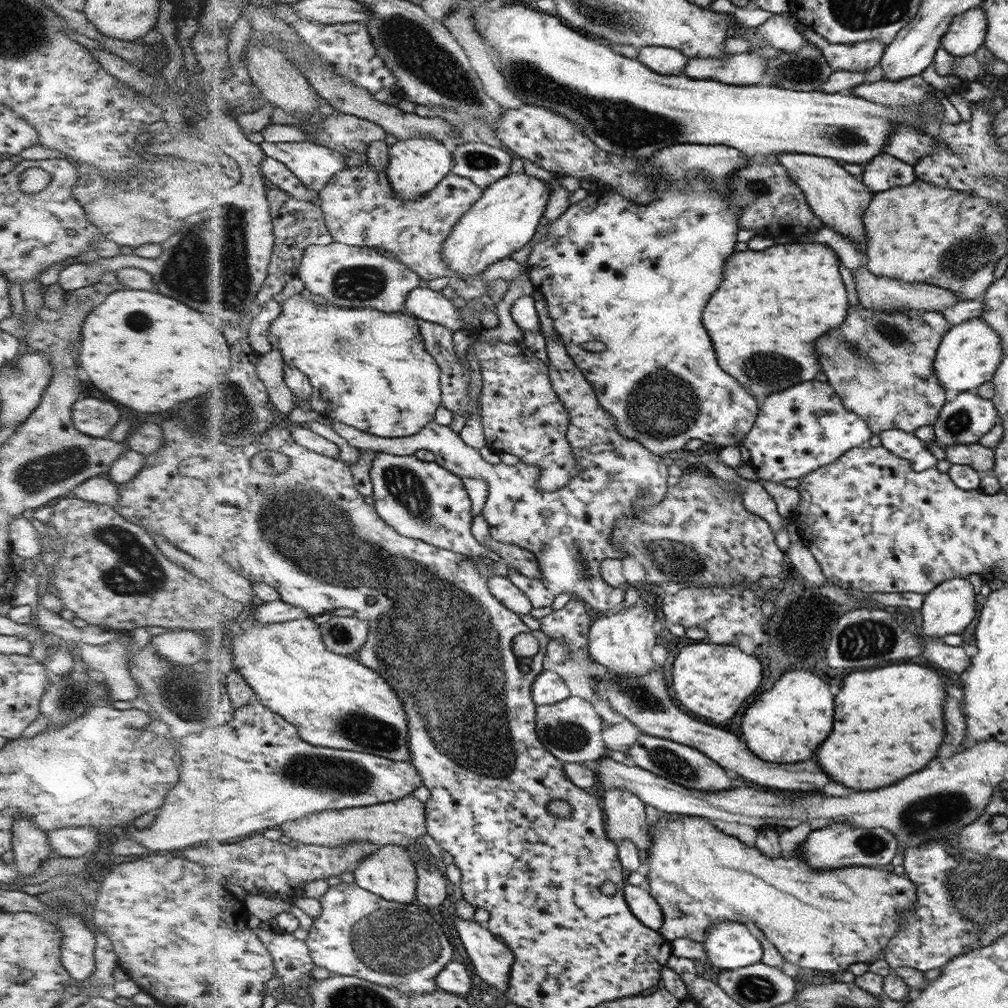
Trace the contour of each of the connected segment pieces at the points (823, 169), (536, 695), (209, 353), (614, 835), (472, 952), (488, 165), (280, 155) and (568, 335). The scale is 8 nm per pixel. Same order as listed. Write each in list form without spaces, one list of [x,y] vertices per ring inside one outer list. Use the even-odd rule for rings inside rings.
[[[782,154],[778,155],[778,162],[786,166],[792,180],[803,191],[809,207],[830,230],[840,231],[846,238],[850,238],[860,252],[869,248],[869,237],[865,230],[864,214],[870,201],[873,200],[872,191],[868,189],[863,180],[858,180],[844,170],[843,164],[837,159],[819,157],[810,154]]]
[[[543,670],[533,684],[533,701],[537,706],[556,704],[570,696],[570,690],[564,680],[555,672]]]
[[[124,289],[104,295],[101,297],[100,302],[102,302],[102,298],[106,298],[104,304],[96,306],[96,308],[86,316],[86,320],[84,320],[84,326],[82,326],[82,350],[80,350],[80,364],[82,364],[82,368],[90,374],[90,380],[94,382],[96,388],[100,388],[102,392],[106,392],[106,394],[108,394],[110,398],[114,398],[116,402],[122,402],[122,404],[128,406],[128,408],[136,408],[138,412],[156,412],[156,410],[162,412],[162,410],[174,408],[178,402],[184,402],[184,400],[188,400],[188,398],[194,398],[194,396],[202,394],[202,392],[206,392],[206,390],[212,390],[212,388],[218,388],[218,390],[220,390],[220,388],[222,388],[222,384],[224,384],[224,378],[222,378],[222,376],[224,376],[228,370],[232,370],[234,364],[232,364],[232,350],[230,350],[230,344],[228,344],[228,340],[226,340],[226,336],[224,336],[224,332],[222,332],[222,324],[220,324],[220,322],[218,322],[218,324],[206,322],[200,312],[192,310],[190,306],[186,306],[186,304],[182,304],[182,302],[178,302],[178,300],[166,298],[166,296],[158,294],[158,292]]]
[[[607,790],[603,797],[609,831],[609,839],[613,841],[631,840],[644,856],[649,854],[651,847],[651,829],[646,823],[644,801],[629,790]]]
[[[456,916],[455,922],[463,946],[482,981],[500,992],[508,989],[515,961],[505,942],[479,922]]]
[[[481,142],[457,146],[453,173],[472,180],[483,190],[510,174],[510,154]]]
[[[267,142],[262,145],[268,157],[287,164],[310,188],[320,192],[328,188],[342,170],[348,170],[348,157],[329,147],[310,142]]]
[[[674,144],[666,149],[662,149],[648,158],[645,162],[646,177],[652,177],[656,181],[656,197],[648,204],[638,204],[629,198],[623,197],[618,191],[612,188],[605,188],[602,196],[590,193],[583,201],[571,204],[568,210],[553,220],[546,227],[546,234],[542,237],[542,242],[538,242],[530,256],[528,257],[529,279],[534,290],[541,292],[548,302],[550,318],[552,318],[555,330],[561,341],[565,343],[568,353],[577,363],[577,367],[585,375],[585,378],[592,384],[593,390],[597,393],[598,402],[615,418],[617,431],[626,438],[636,439],[642,443],[649,451],[661,456],[666,452],[684,449],[686,443],[692,438],[698,438],[702,442],[713,443],[723,447],[738,445],[746,436],[750,429],[756,424],[757,414],[760,412],[756,405],[755,396],[741,386],[731,374],[722,370],[720,360],[717,358],[717,351],[712,348],[712,340],[708,332],[702,326],[702,310],[706,308],[706,302],[712,298],[712,294],[718,290],[722,284],[722,270],[728,262],[728,256],[734,254],[736,246],[736,232],[738,232],[738,219],[743,210],[736,205],[731,205],[729,197],[728,181],[736,171],[746,166],[750,157],[740,153],[730,146],[724,145],[704,145],[704,144]],[[584,342],[602,342],[605,350],[591,352],[580,346]]]

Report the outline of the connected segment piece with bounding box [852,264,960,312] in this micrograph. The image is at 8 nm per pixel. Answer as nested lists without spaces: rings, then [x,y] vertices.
[[[866,264],[852,270],[856,282],[856,290],[861,306],[873,308],[874,310],[884,310],[888,312],[898,312],[900,310],[925,310],[934,312],[944,310],[949,306],[954,306],[959,302],[955,292],[922,282],[904,282],[897,278],[886,278],[885,276],[876,276],[866,267]]]

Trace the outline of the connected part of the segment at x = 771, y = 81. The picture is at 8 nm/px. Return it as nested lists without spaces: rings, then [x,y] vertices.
[[[816,45],[800,47],[796,52],[780,51],[778,56],[765,58],[766,72],[763,84],[782,87],[786,90],[818,91],[833,74],[833,67],[825,59],[825,55]]]

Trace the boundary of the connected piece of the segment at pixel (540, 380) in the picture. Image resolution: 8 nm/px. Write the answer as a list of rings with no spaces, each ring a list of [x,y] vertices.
[[[474,329],[471,333],[474,342],[468,347],[467,352],[473,354],[479,362],[479,370],[483,378],[479,415],[487,447],[497,453],[515,454],[522,463],[536,465],[541,470],[541,476],[537,482],[540,490],[553,491],[565,487],[569,484],[570,478],[581,473],[581,466],[577,464],[576,455],[573,454],[572,445],[568,441],[569,410],[554,391],[546,364],[538,358],[528,356],[518,346],[510,346],[500,341],[485,343],[480,338],[481,330],[479,329]]]

